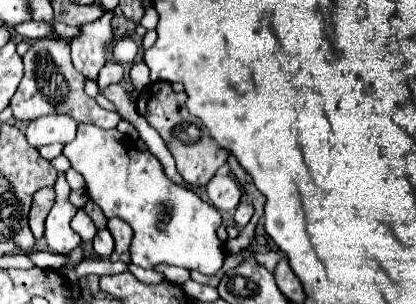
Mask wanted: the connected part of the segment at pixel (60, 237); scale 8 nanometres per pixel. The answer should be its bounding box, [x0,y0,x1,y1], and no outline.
[44,171,82,255]

